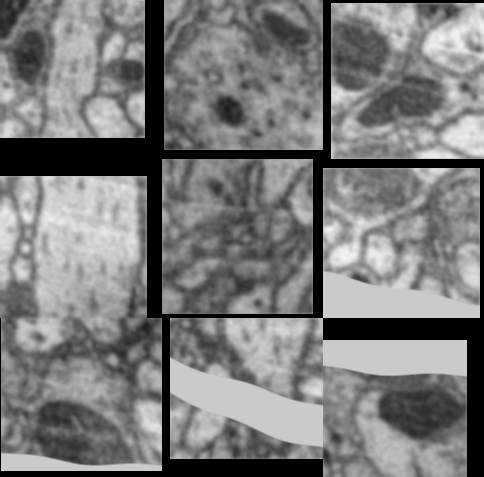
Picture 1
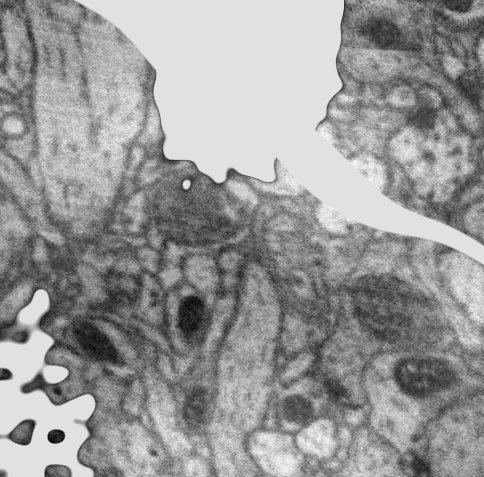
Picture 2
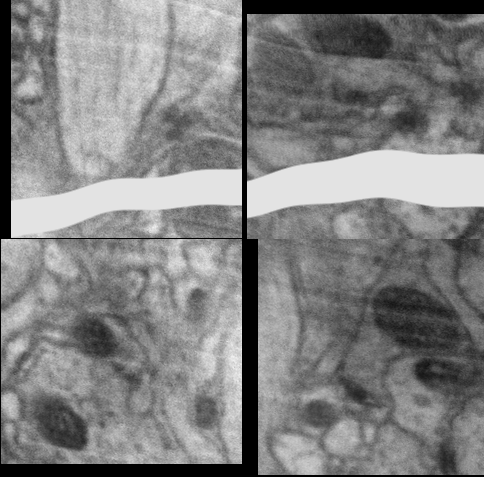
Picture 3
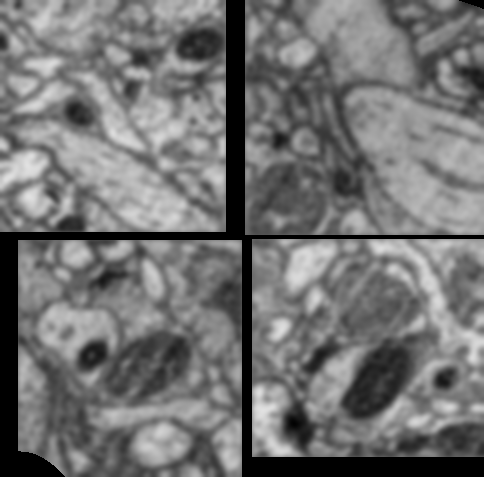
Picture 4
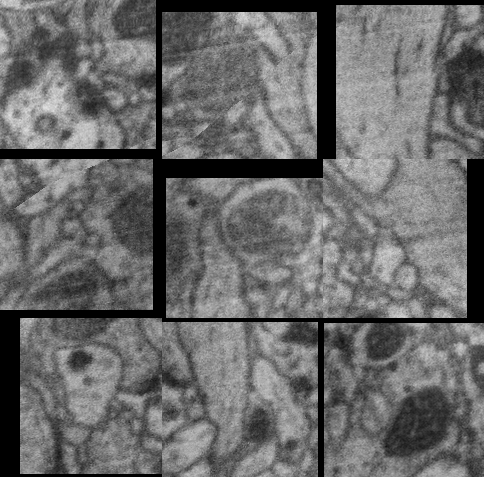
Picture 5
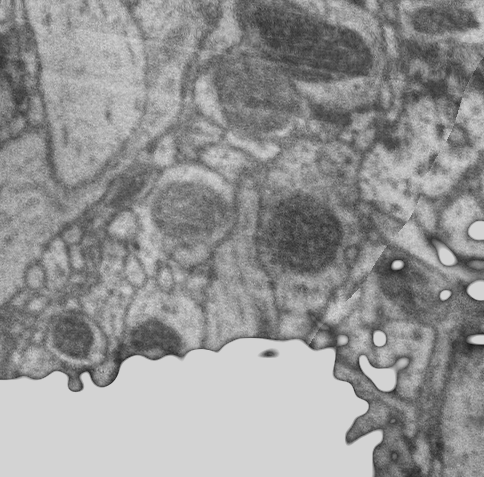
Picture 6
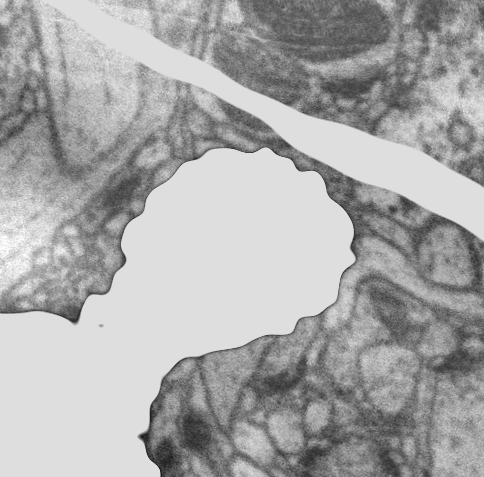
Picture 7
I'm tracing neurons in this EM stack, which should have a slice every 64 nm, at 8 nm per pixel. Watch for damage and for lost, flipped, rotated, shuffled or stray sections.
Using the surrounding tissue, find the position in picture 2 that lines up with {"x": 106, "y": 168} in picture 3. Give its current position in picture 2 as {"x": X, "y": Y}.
{"x": 88, "y": 197}

